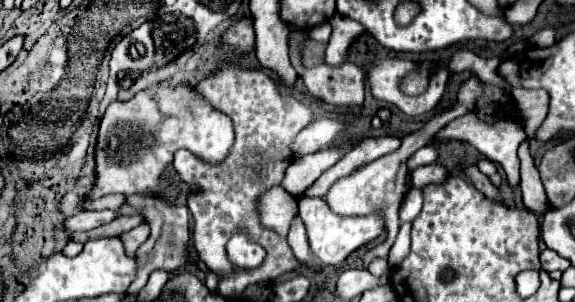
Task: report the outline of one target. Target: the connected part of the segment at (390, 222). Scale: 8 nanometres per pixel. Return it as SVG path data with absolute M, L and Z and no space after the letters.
M470 77L468 81L464 81L464 83L460 85L456 103L454 103L448 111L436 115L436 119L430 119L420 131L406 135L406 137L402 139L402 147L400 147L398 151L388 153L388 155L384 155L384 157L380 157L380 159L376 159L376 161L364 165L362 169L354 171L352 175L338 179L338 181L328 189L328 193L324 195L324 201L328 203L328 207L330 207L336 215L342 215L342 217L378 215L378 217L382 217L388 228L386 240L365 254L365 269L368 268L370 262L375 258L387 259L389 251L395 242L401 225L401 221L398 219L398 209L400 209L400 205L402 205L402 201L404 201L404 197L406 197L406 193L408 193L408 189L410 189L410 185L406 183L406 175L408 175L406 161L408 161L408 157L410 157L416 149L428 145L428 143L432 141L434 133L438 133L440 127L448 125L452 119L462 117L462 115L470 113L472 109L476 109L474 105L476 105L476 101L478 101L482 95L484 95L484 83L482 83L478 77Z

